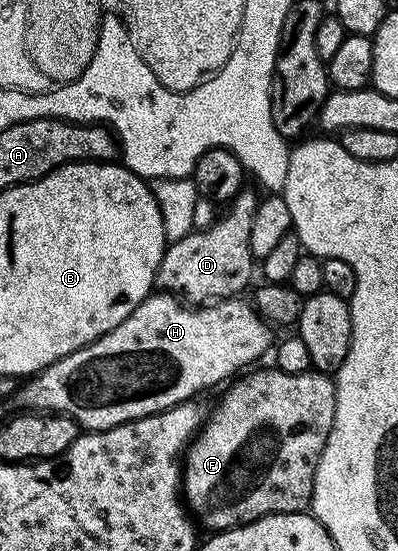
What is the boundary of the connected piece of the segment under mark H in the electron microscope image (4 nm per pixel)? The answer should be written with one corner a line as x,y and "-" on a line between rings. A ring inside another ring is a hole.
151,294
136,306
136,310
132,310
132,314
128,314
128,318
124,318
124,322
120,322
120,326
29,377
16,393
17,407
36,412
57,412
59,416
72,418
79,429
103,432
124,422
167,412
185,400
193,400
199,395
197,392
214,388
221,380
229,381
243,370
257,365
257,360
266,351
267,355
275,343
276,336
270,333
271,325
263,320
249,299
242,299
246,298
220,300
205,306
183,306
179,297
173,294

